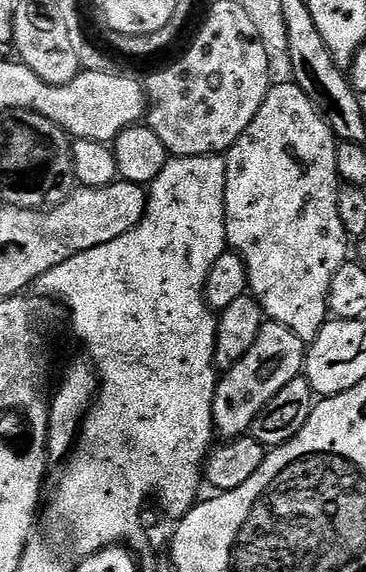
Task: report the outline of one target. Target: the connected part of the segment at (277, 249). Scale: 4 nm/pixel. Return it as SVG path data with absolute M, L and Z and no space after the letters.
M293 82L287 85L271 87L267 92L265 102L261 102L261 110L257 110L257 118L249 122L249 130L237 138L237 142L225 154L227 162L227 177L225 178L225 230L230 251L237 252L247 267L247 286L250 295L263 307L264 317L273 323L287 327L297 338L310 342L321 334L329 319L329 286L333 282L333 274L341 270L343 264L348 263L347 243L349 237L345 226L341 226L341 214L337 214L337 194L341 187L339 171L337 170L337 137L327 124L327 119L320 114L319 109L307 97L305 90L301 90Z

